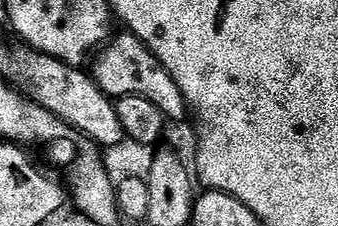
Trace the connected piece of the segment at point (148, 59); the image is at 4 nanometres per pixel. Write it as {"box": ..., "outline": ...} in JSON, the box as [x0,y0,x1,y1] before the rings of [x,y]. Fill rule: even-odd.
{"box":[91,33,190,124],"outline":[[[128,33],[116,35],[114,34],[96,52],[91,63],[93,80],[99,85],[102,93],[114,101],[132,95],[144,97],[145,100],[151,101],[151,105],[156,105],[163,112],[170,124],[183,122],[185,115],[190,114],[189,105],[179,85],[175,85],[175,81],[166,73],[163,64],[150,53],[145,42],[139,37]]]}

